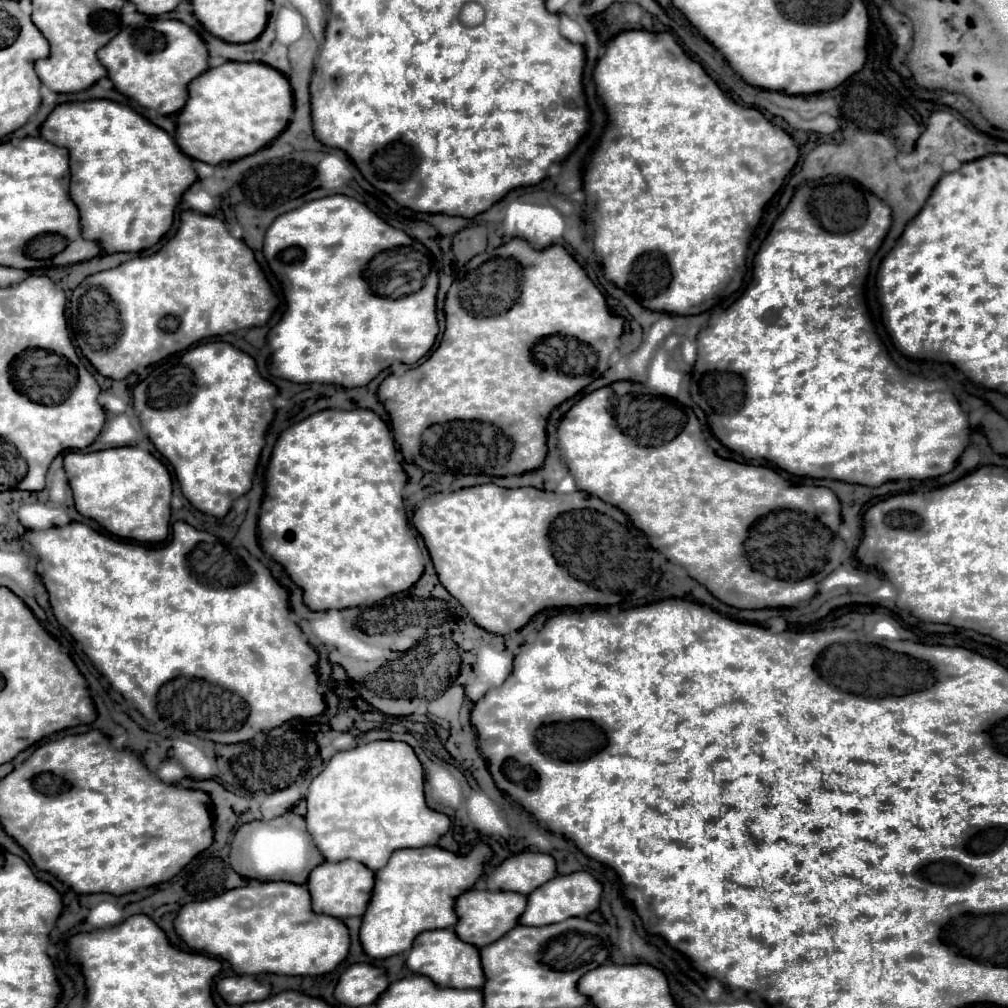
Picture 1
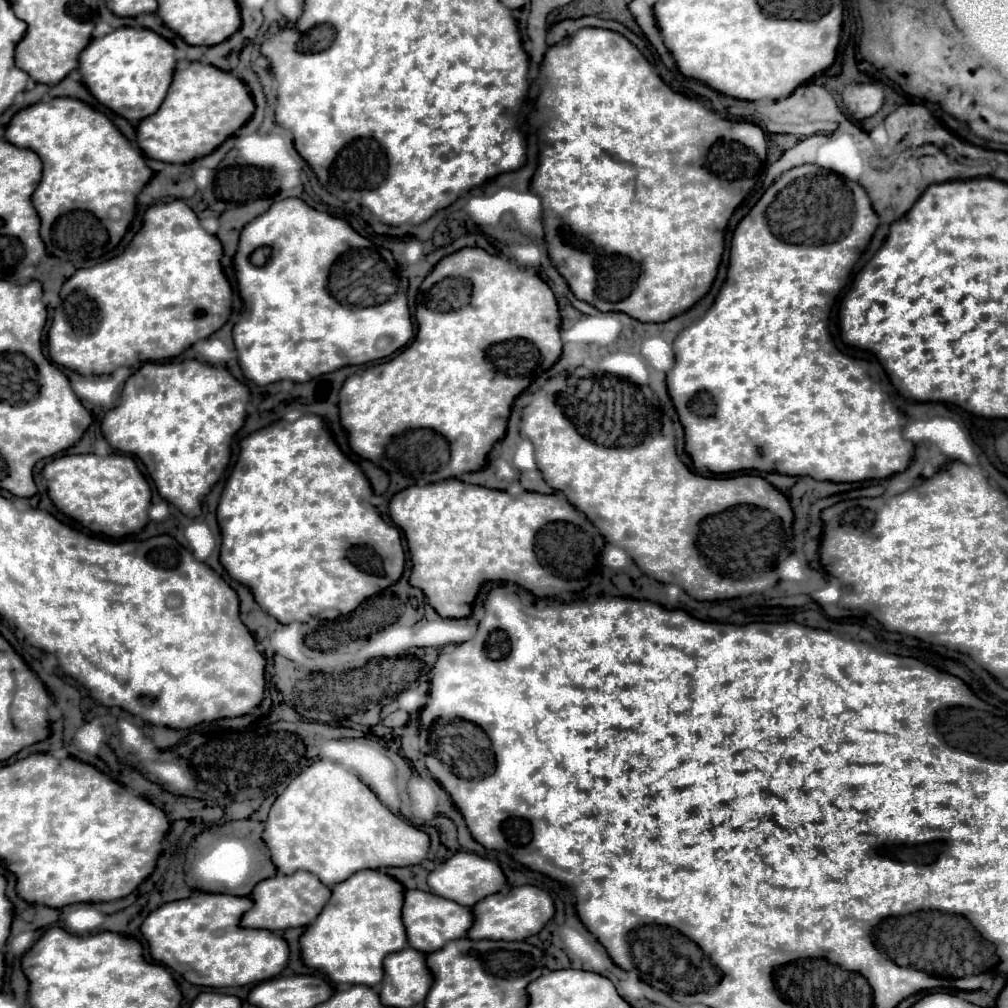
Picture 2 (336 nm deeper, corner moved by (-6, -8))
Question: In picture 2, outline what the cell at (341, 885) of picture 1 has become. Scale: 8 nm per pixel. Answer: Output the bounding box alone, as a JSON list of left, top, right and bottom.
[239,871,331,931]

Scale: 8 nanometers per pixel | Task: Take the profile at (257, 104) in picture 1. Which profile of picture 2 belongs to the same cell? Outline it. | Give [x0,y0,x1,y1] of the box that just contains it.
[137,61,255,163]

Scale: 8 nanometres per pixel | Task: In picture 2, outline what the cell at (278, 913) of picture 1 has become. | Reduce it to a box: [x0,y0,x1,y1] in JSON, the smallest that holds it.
[141,891,287,987]

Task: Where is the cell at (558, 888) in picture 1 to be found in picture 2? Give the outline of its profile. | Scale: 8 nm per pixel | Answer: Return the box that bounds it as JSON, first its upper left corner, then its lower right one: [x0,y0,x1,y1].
[467,887,553,941]

